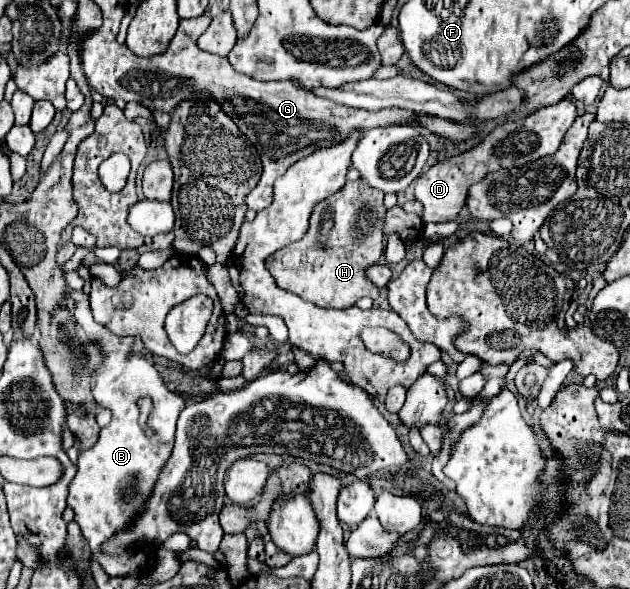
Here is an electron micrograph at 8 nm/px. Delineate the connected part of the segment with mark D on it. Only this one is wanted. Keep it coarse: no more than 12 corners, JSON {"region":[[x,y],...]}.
{"region":[[572,99],[496,125],[416,179],[424,223],[452,221],[470,185],[558,151]]}

